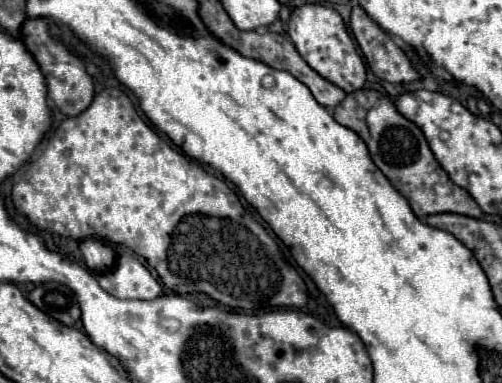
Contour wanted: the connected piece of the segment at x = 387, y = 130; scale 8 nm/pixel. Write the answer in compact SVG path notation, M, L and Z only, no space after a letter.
M368 89L352 91L344 97L344 101L340 101L340 105L334 107L332 115L340 125L356 131L364 139L374 165L408 199L418 219L424 221L428 215L434 213L460 213L468 217L482 217L482 209L476 205L476 201L472 201L470 193L452 183L448 173L434 159L434 153L430 151L422 131L412 121L402 117L388 97Z

